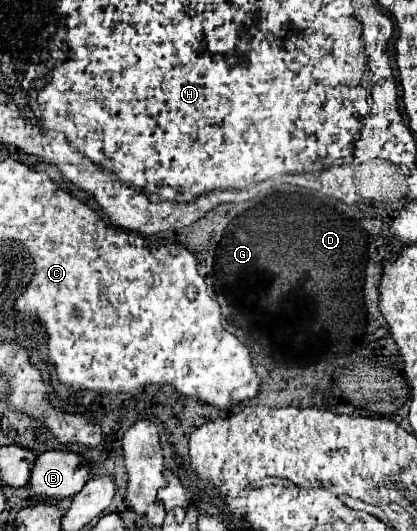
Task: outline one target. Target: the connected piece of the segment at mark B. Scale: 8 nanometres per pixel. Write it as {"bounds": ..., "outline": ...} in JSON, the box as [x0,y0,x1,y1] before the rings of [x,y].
{"bounds":[28,451,88,501],"outline":[[[46,451],[30,469],[28,489],[38,501],[60,501],[76,495],[88,481],[88,467],[76,453]]]}

